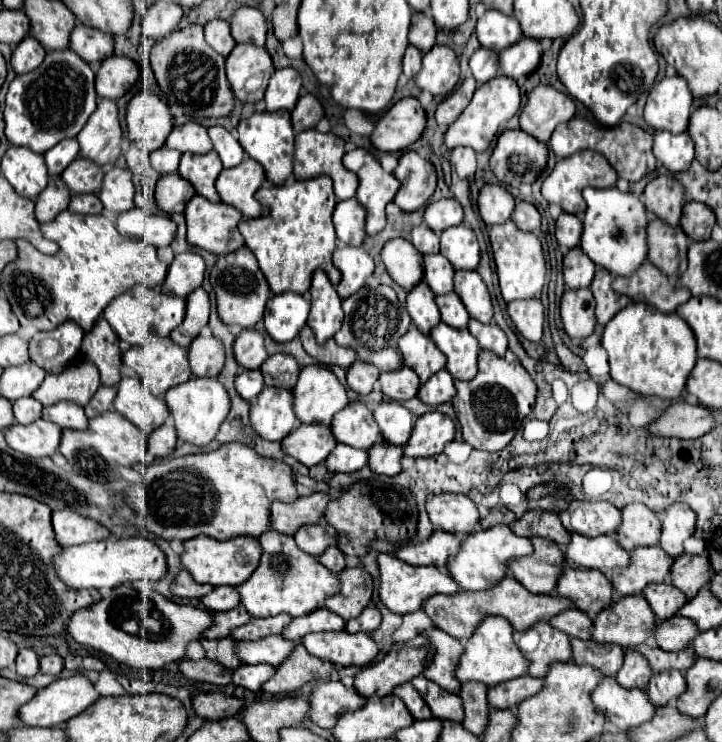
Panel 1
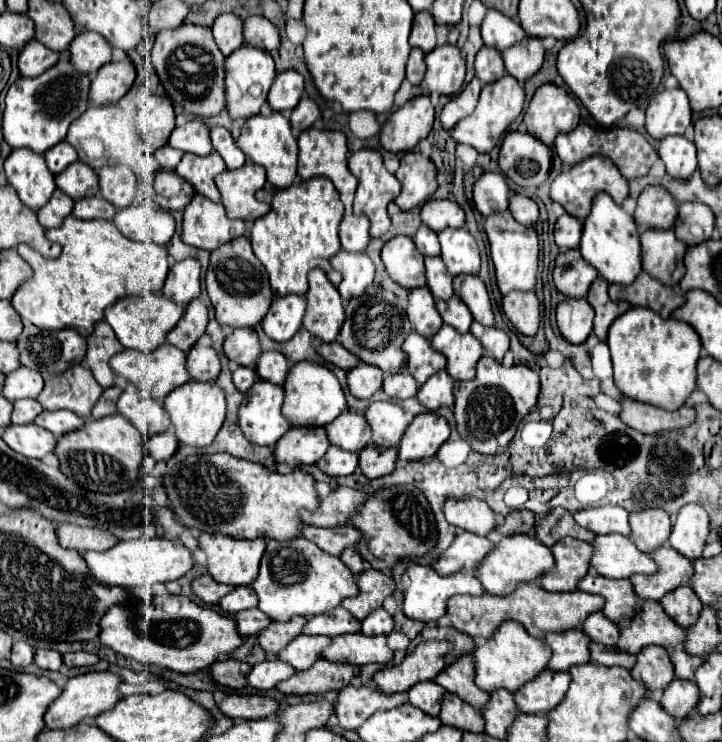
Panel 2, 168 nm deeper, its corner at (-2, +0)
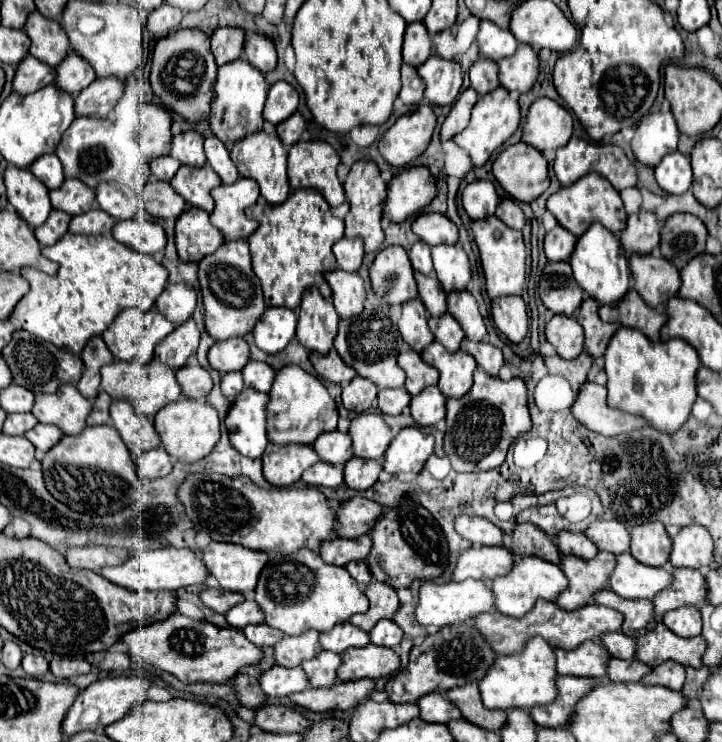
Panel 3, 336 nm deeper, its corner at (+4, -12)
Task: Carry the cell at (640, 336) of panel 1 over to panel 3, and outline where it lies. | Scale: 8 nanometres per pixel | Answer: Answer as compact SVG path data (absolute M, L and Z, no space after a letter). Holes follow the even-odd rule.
M621 326L605 352L605 374L609 390L607 404L611 404L615 410L641 416L659 432L677 432L687 422L697 398L697 368L699 356L691 344L679 338L669 342L651 342L647 336L643 336L643 332Z

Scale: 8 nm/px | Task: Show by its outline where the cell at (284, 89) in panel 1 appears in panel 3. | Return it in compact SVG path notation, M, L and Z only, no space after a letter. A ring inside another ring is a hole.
M275 82L269 88L263 116L271 124L281 124L297 110L297 104L299 104L299 94L289 82Z

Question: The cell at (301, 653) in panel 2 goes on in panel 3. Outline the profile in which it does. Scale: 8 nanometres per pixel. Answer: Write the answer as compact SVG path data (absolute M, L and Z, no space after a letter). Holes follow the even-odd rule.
M323 650L315 660L307 660L301 666L307 672L313 688L331 688L337 684L337 668L341 662L343 658L339 654Z

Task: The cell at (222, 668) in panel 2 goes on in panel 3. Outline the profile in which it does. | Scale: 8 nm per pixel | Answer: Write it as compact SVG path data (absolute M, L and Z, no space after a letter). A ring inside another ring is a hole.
M241 672L237 674L235 678L235 686L237 686L237 694L239 694L239 700L243 702L245 708L251 708L251 710L257 710L265 704L267 696L265 692L261 690L261 684L259 684L259 678L249 674L249 672Z

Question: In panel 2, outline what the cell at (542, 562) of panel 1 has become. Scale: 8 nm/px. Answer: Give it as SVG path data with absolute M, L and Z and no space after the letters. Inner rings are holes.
M563 538L553 548L555 566L539 576L539 586L549 592L571 592L577 586L577 580L589 570L591 544L581 540Z

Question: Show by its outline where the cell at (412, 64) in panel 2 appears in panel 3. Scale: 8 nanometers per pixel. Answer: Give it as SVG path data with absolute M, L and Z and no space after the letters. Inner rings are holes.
M409 64L401 66L401 84L403 86L401 86L399 98L409 106L417 106L423 100L425 84L413 66L409 66Z

